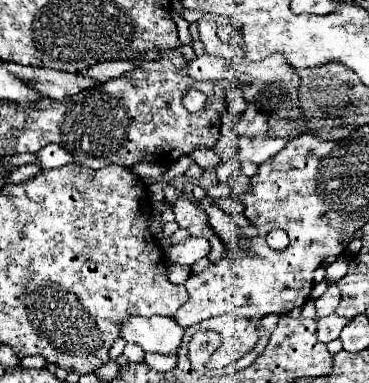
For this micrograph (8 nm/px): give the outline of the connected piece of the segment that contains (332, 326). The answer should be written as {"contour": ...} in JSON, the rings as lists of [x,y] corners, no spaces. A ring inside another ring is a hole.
{"contour":[[[331,314],[331,316],[325,316],[325,318],[319,318],[317,324],[319,324],[319,330],[317,330],[317,338],[319,342],[331,342],[335,338],[339,338],[343,326],[347,326],[351,322],[351,318],[341,318],[337,314]]]}

